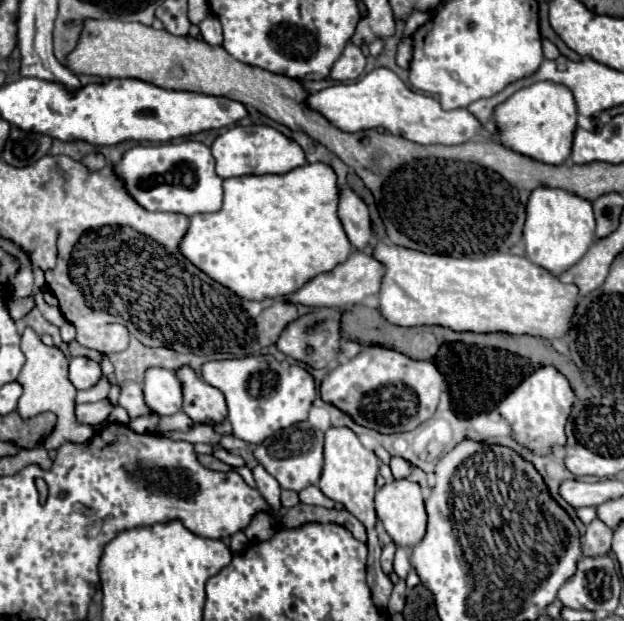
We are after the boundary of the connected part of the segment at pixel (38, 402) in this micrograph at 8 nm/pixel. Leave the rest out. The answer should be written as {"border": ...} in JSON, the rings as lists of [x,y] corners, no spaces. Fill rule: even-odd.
{"border":[[[26,327],[24,333],[22,333],[22,351],[26,355],[26,363],[24,363],[24,367],[22,367],[22,371],[16,379],[24,389],[24,393],[18,401],[18,413],[22,417],[36,417],[36,415],[46,413],[46,411],[56,413],[60,425],[44,441],[44,447],[48,451],[60,449],[60,445],[64,445],[64,441],[76,441],[78,445],[88,443],[92,439],[92,429],[88,425],[78,425],[76,423],[76,417],[74,417],[76,389],[68,379],[68,359],[64,357],[64,353],[58,347],[44,345],[42,339],[30,327]]]}

